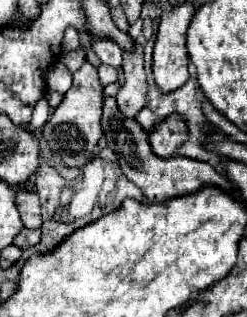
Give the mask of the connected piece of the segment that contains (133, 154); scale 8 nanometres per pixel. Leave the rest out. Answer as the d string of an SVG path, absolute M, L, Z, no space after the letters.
M105 96L103 102L103 118L101 118L103 134L109 142L109 148L117 154L117 162L121 166L121 172L143 190L143 194L149 198L149 202L163 202L167 198L191 194L193 190L199 190L201 186L215 184L215 186L227 186L231 184L213 170L211 164L207 162L197 162L185 156L171 156L171 158L159 158L149 144L149 134L143 130L143 126L135 118L123 118L119 114L117 102L113 96Z

